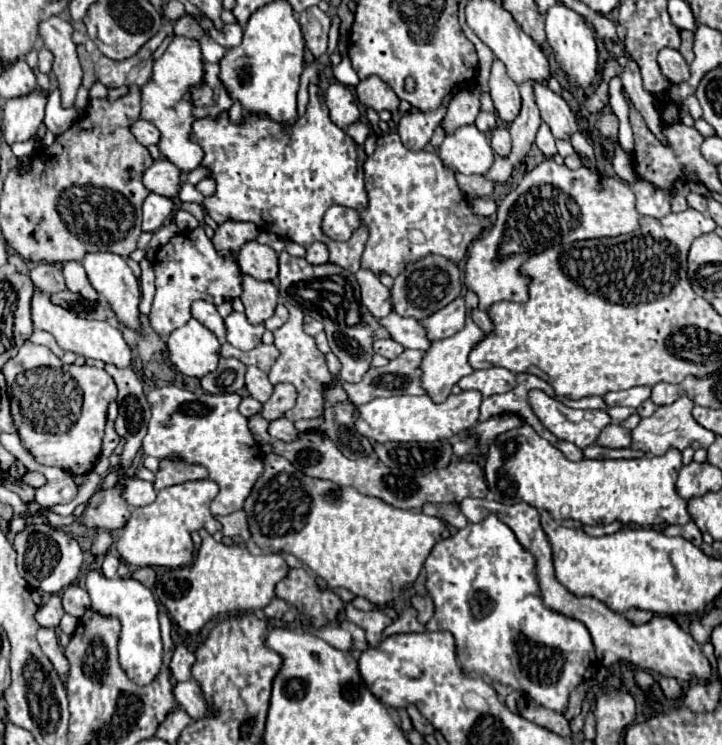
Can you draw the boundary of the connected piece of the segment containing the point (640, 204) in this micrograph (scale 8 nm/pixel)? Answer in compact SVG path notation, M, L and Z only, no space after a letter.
M637 179L637 183L633 185L633 191L637 195L637 211L639 215L649 215L655 219L665 217L671 207L669 207L669 199L671 199L671 191L661 191L651 187L651 183Z

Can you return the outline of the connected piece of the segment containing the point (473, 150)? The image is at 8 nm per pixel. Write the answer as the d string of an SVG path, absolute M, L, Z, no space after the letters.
M475 125L461 127L455 135L445 137L439 157L447 167L463 175L485 175L495 159L487 137Z

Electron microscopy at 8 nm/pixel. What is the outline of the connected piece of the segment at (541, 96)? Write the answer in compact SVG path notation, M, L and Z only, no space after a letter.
M533 83L533 89L535 89L535 103L541 111L541 119L549 125L553 137L571 139L571 135L577 131L577 121L565 99L555 95L549 87L543 87L541 83Z

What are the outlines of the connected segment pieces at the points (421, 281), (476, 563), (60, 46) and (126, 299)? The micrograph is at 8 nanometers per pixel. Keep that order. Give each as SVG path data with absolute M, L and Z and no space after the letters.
M427 255L425 259L407 263L405 271L395 277L395 283L391 287L391 299L393 299L395 313L399 313L401 317L413 317L419 321L447 307L459 295L461 295L461 271L453 261L441 255Z
M495 513L479 523L467 523L467 527L459 529L451 537L441 539L425 561L425 587L435 605L435 613L425 627L427 631L447 629L453 633L465 671L489 675L503 685L525 691L539 705L563 713L569 693L585 679L591 679L599 663L587 627L581 621L543 605L535 565L535 555L517 541L511 527Z
M51 17L39 25L39 35L43 45L55 55L53 73L61 91L61 105L73 107L77 89L81 87L81 65L75 53L75 43L71 41L73 27L61 17Z
M91 253L83 259L83 267L87 271L87 277L89 277L93 289L113 307L113 311L117 313L117 319L121 323L125 323L127 327L131 327L133 331L141 331L141 327L137 327L139 301L141 301L139 281L133 275L133 271L129 269L129 265L125 263L125 259L115 253Z

